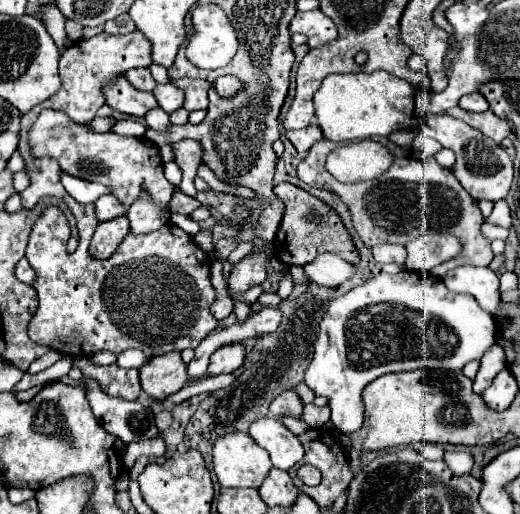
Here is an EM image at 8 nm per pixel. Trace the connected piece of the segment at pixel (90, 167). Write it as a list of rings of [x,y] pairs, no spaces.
[[[60,110],[40,112],[38,120],[30,128],[28,142],[34,158],[54,158],[60,164],[62,172],[108,186],[126,208],[132,206],[132,202],[136,200],[136,196],[140,196],[140,190],[144,190],[144,186],[152,186],[152,192],[148,192],[148,196],[152,196],[152,200],[156,200],[156,204],[164,208],[164,214],[170,214],[168,202],[174,194],[174,186],[164,178],[162,156],[154,142],[150,144],[146,138],[118,136],[114,132],[92,132],[84,124],[72,122],[67,114]]]

